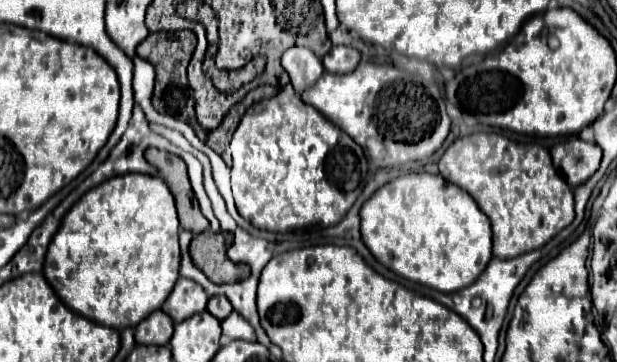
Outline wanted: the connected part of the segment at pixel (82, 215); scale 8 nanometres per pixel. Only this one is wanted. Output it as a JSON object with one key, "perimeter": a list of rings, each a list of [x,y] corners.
{"perimeter":[[[124,174],[88,190],[68,210],[48,246],[42,274],[72,312],[102,326],[124,330],[138,326],[142,318],[162,306],[178,280],[178,268],[178,216],[170,188],[160,176]]]}

